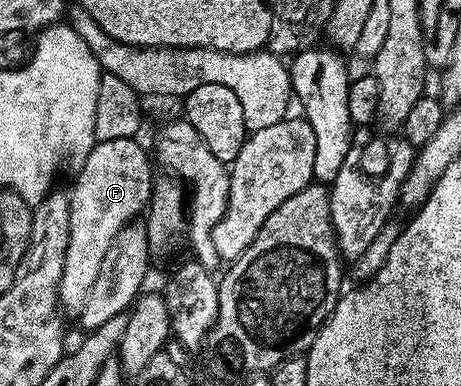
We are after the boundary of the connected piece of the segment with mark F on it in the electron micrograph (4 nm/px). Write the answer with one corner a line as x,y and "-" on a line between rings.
137,138
95,142
84,165
77,168
78,180
68,191
70,232
58,290
61,310
67,316
81,316
84,301
88,301
88,293
92,293
92,281
96,281
96,273
100,273
100,265
104,262
104,253
108,253
108,245
116,241
116,233
120,233
126,223
135,222
147,210
152,174
150,159
138,142

